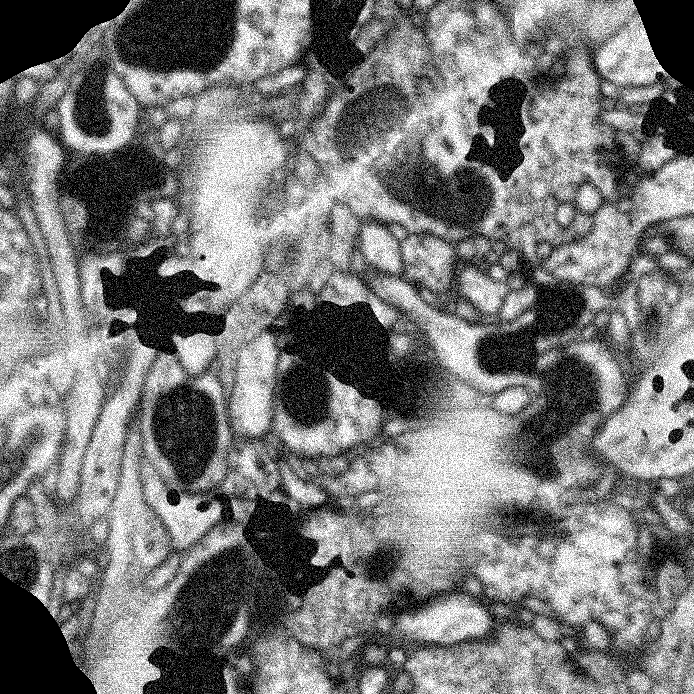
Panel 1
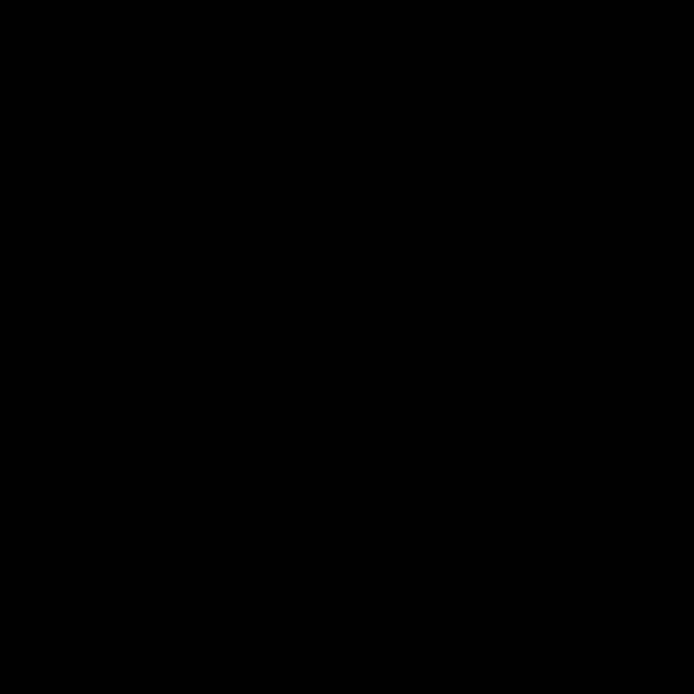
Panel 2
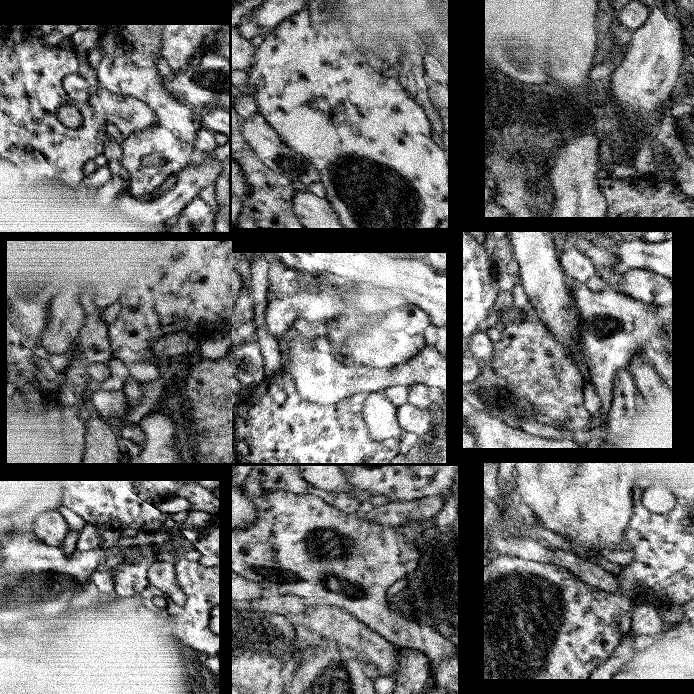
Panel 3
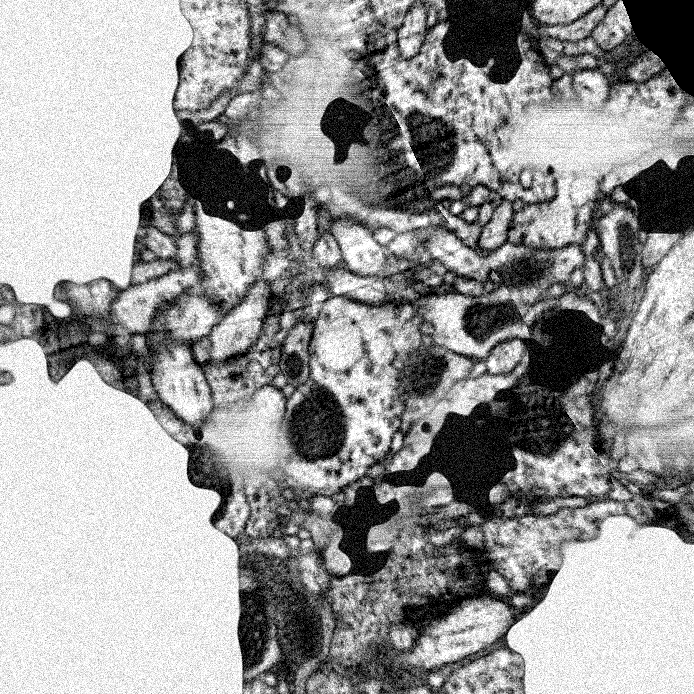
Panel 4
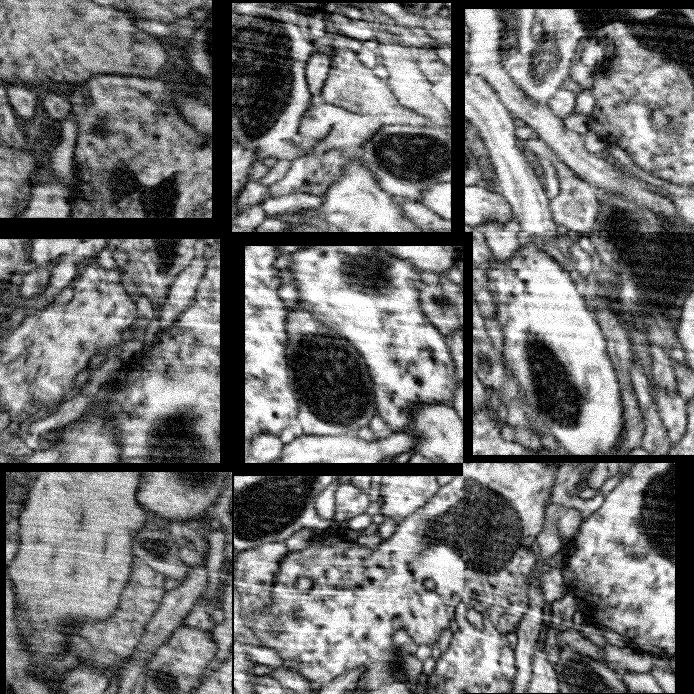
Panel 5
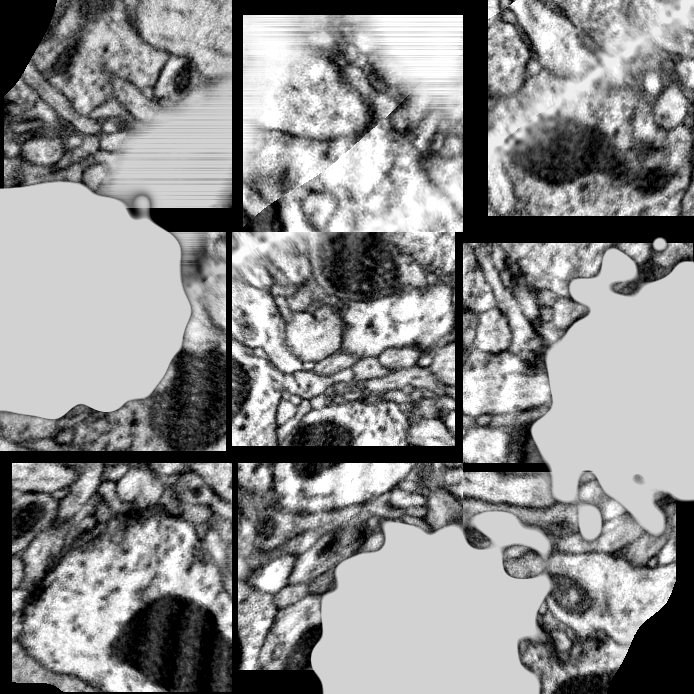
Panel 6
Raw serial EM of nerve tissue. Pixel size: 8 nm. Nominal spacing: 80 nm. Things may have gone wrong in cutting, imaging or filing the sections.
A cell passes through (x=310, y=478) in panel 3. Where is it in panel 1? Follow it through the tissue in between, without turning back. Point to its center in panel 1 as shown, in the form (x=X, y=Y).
(x=252, y=403)

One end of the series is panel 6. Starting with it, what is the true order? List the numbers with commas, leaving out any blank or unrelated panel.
6, 5, 1, 4, 3

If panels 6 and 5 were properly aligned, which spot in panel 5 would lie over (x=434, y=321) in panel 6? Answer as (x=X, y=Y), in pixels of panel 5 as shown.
(x=356, y=267)

